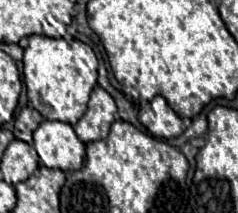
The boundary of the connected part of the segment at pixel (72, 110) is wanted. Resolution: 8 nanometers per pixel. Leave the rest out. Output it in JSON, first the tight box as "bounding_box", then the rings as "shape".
{"bounding_box":[24,35,98,125],"shape":[[[32,35],[24,51],[24,71],[30,105],[46,119],[76,125],[86,113],[88,97],[97,85],[98,60],[91,47],[77,39],[68,41]]]}

